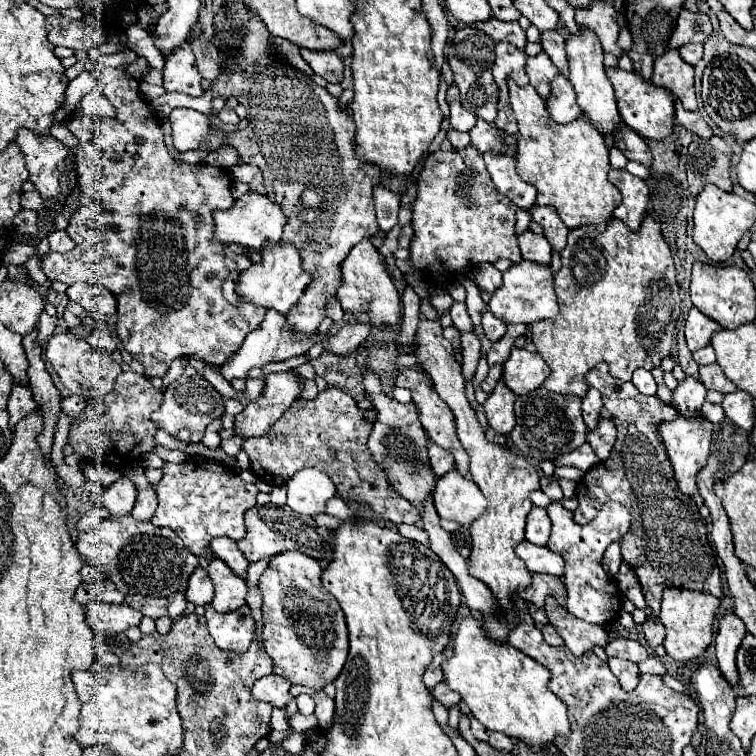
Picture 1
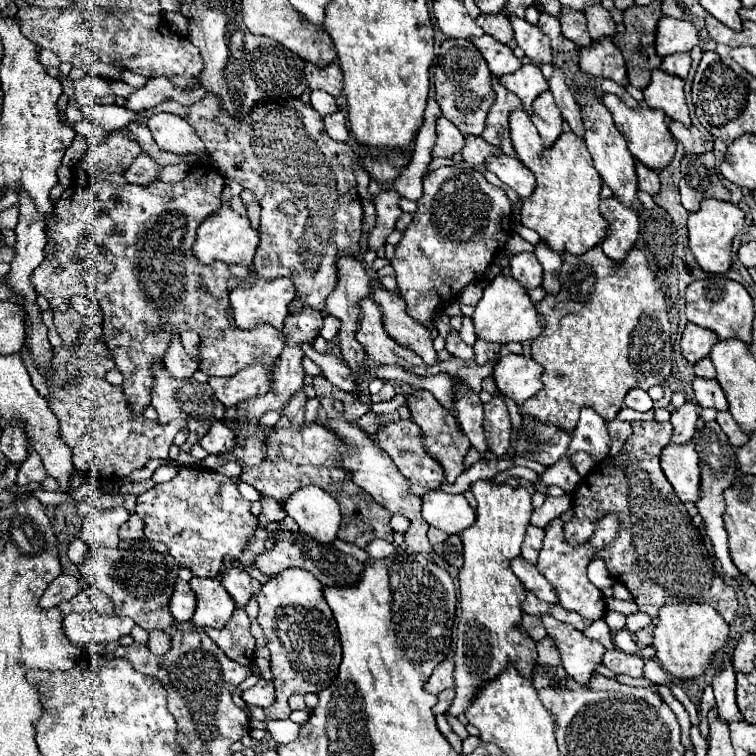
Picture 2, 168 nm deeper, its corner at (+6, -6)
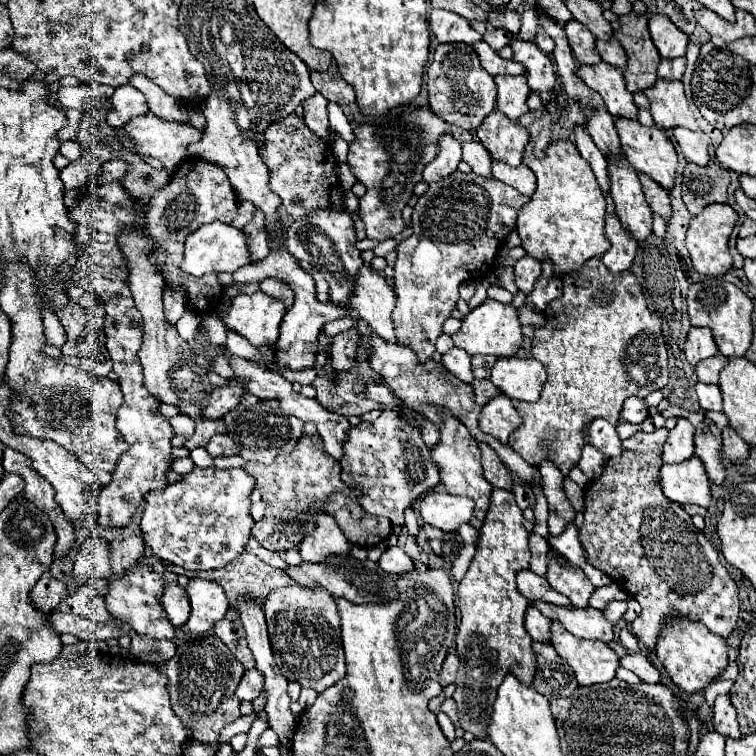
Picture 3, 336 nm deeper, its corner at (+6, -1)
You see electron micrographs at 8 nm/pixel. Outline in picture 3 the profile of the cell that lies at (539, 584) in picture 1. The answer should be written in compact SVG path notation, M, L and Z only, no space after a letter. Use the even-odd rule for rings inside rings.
M536 601L532 603L536 609L542 611L548 619L558 619L572 635L584 637L584 639L598 639L598 641L612 641L614 639L614 627L610 621L604 619L602 611L594 607L556 607L552 603Z

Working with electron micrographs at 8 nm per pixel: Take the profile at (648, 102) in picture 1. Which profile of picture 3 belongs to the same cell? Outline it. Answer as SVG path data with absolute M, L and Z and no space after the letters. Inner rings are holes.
M616 117L614 121L616 131L620 135L620 143L622 143L622 151L624 157L640 171L650 175L652 179L656 179L656 183L660 183L664 189L672 189L674 185L674 173L676 173L676 149L672 145L672 139L668 137L668 133L664 129L658 129L656 125L652 127L644 127L642 123L638 123L636 119L624 119L624 117Z

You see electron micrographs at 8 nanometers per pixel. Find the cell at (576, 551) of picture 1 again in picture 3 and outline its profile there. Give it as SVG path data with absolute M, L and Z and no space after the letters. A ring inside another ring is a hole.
M554 551L548 553L548 583L562 595L566 595L572 605L576 607L588 607L588 599L594 593L594 587L590 579L584 575L584 571L570 561L562 561L564 557L558 557Z

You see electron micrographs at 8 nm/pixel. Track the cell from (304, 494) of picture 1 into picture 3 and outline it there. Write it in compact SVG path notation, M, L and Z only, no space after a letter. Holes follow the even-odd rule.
M308 509L310 517L314 517L316 527L304 535L300 543L300 557L308 563L320 563L328 555L346 555L350 551L350 543L340 531L338 523L328 517L328 513L320 509Z

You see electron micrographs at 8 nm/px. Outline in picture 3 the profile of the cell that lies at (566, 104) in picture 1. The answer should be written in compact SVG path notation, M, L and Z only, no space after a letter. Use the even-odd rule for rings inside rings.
M536 91L530 93L526 103L530 107L530 113L528 113L530 123L526 123L526 127L536 145L534 155L538 159L542 159L546 147L552 143L552 115L546 109L546 103L540 99L540 95L536 95Z

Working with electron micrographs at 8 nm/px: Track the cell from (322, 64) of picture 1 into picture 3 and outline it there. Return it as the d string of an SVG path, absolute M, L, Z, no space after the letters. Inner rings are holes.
M332 63L330 69L324 73L310 71L310 79L312 79L312 85L316 87L316 91L322 93L328 101L334 101L338 105L348 105L348 103L356 101L354 89L340 77L336 63Z

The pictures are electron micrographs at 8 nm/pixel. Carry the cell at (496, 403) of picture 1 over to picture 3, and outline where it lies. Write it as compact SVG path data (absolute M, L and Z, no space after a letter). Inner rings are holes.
M502 393L492 397L484 407L480 415L480 429L502 443L508 441L508 435L520 425L520 415L516 407L512 405L510 397L504 397Z

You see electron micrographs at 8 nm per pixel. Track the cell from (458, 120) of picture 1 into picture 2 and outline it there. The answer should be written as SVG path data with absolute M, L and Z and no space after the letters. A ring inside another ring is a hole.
M442 116L438 118L436 134L438 134L438 140L432 148L432 158L452 158L464 148L462 132L450 120L444 120Z

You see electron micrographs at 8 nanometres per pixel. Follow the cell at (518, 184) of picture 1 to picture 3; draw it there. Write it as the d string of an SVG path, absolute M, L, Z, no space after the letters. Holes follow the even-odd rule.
M494 161L492 163L492 177L496 177L498 181L518 189L522 195L532 195L534 189L536 189L536 177L532 175L532 169L530 167L508 167L506 163L500 163L500 161Z

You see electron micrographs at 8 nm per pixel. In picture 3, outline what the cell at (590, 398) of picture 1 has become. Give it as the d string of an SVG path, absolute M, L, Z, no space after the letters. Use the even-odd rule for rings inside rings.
M592 419L584 427L584 439L588 445L602 451L602 455L616 457L622 453L622 441L618 439L614 425L610 425L606 419Z

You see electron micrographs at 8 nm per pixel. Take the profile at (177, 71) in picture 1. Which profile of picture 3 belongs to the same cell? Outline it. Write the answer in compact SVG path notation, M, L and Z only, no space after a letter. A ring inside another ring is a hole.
M128 83L114 91L112 105L114 107L106 117L110 127L124 127L124 123L128 123L132 117L148 113L146 97L136 87L132 87Z

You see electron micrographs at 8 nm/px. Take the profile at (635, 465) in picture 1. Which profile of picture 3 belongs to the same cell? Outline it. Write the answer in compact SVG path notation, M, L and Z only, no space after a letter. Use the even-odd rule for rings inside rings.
M660 427L652 433L638 431L634 437L622 443L622 455L608 459L602 475L588 483L584 489L584 523L580 529L580 545L586 561L612 577L632 599L642 605L642 613L632 621L632 633L646 647L646 643L656 643L660 623L668 615L688 617L702 621L712 633L728 637L736 627L740 603L738 587L732 581L728 569L720 563L718 551L704 537L702 531L694 529L692 517L664 497L660 491L660 467L662 467L662 445L668 437L668 429Z

